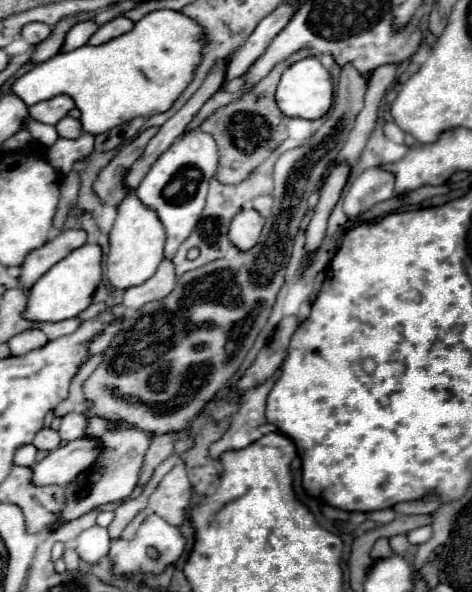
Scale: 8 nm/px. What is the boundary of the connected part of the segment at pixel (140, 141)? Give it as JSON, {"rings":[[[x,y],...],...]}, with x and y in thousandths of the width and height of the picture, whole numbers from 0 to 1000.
{"rings":[[[311,216],[286,236],[278,236],[265,250],[256,250],[252,260],[214,287],[214,294],[206,297],[206,304],[197,311],[197,321],[206,324],[206,331],[218,341],[248,345],[248,334],[265,331],[265,321],[252,307],[256,307],[261,294],[278,284],[278,277],[303,260],[311,236],[320,236],[328,226],[333,226],[333,216]]]}

